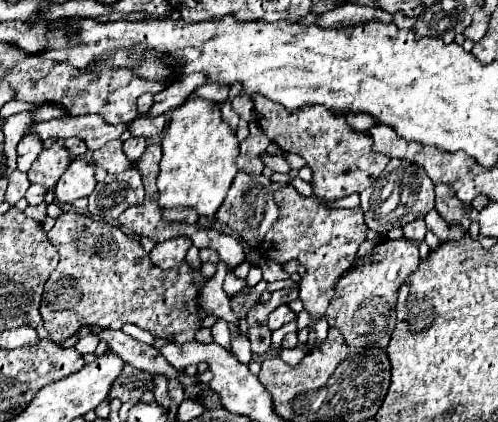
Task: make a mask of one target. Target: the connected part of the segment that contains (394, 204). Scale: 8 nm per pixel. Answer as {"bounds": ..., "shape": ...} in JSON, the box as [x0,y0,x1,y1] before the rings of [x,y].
{"bounds":[361,159,435,233],"shape":[[[391,159],[379,179],[361,193],[361,209],[365,213],[365,223],[377,233],[385,233],[393,227],[403,227],[409,221],[425,217],[435,207],[435,185],[415,163],[401,159]]]}

